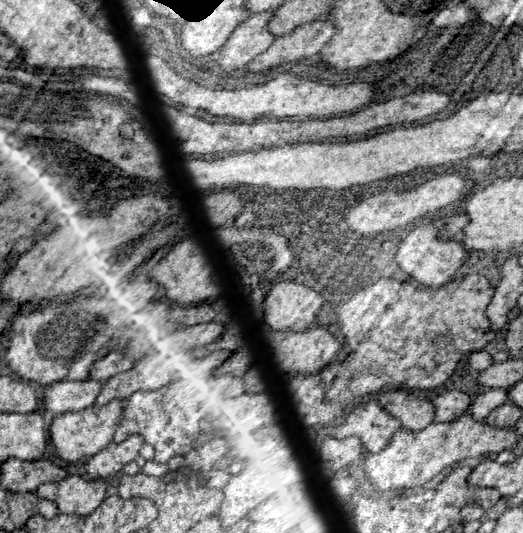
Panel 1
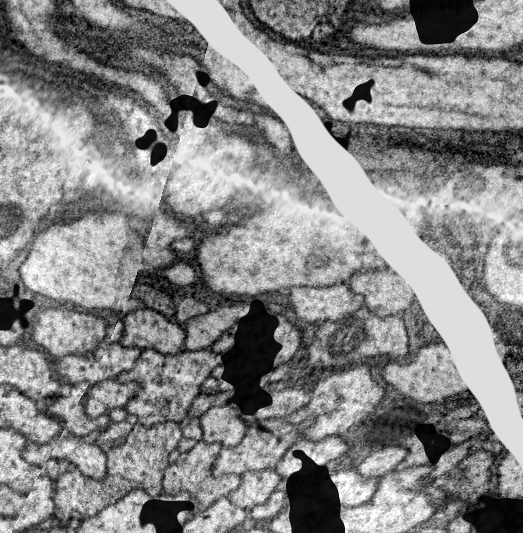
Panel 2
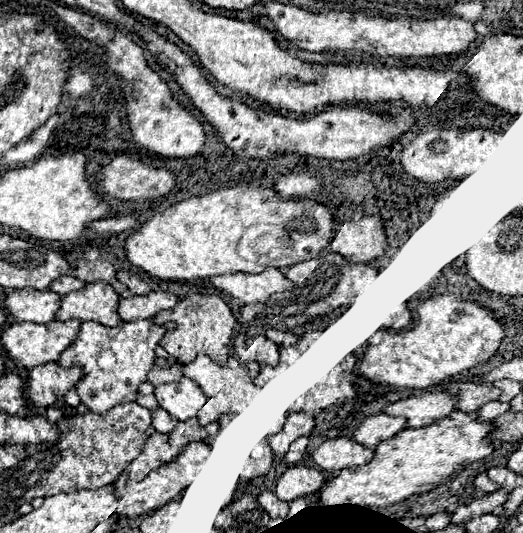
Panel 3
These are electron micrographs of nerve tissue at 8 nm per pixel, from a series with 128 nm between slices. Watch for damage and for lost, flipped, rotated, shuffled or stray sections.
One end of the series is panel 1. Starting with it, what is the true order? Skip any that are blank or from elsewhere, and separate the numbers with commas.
1, 3, 2

